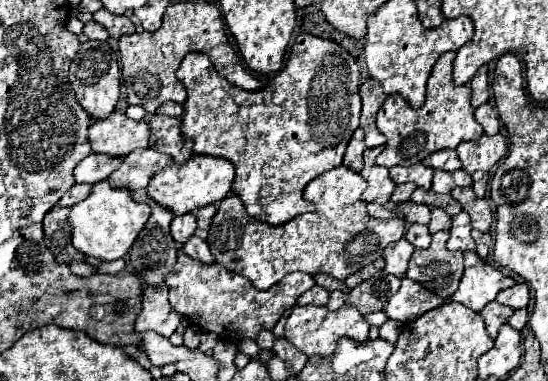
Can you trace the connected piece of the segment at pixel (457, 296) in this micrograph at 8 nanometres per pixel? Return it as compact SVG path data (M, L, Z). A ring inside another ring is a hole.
M465 252L465 272L457 292L453 294L453 302L481 312L483 306L495 300L501 290L511 286L515 286L513 278L503 276L501 270L483 262L475 252Z

